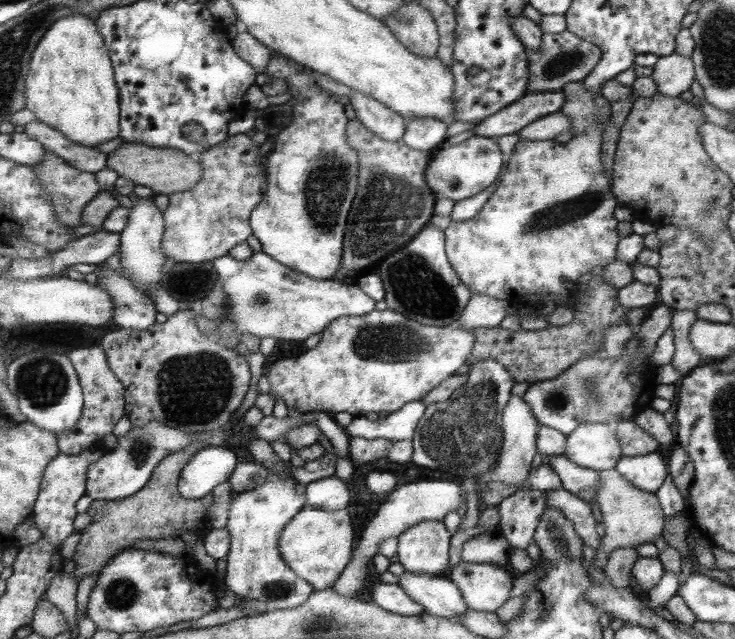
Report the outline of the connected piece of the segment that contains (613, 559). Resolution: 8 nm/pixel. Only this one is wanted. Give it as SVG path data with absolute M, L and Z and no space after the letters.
M633 547L612 551L603 566L603 574L609 585L615 586L615 589L627 589L631 582L633 564L638 558L636 548Z

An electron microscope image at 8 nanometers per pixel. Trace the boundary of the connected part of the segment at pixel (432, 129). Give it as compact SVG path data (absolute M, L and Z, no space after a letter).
M419 118L407 121L401 141L417 151L433 151L445 140L449 123L435 118Z

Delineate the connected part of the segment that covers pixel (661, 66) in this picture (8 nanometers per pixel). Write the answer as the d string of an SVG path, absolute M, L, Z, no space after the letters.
M677 53L658 57L652 69L650 78L662 96L678 97L689 90L694 79L693 61Z

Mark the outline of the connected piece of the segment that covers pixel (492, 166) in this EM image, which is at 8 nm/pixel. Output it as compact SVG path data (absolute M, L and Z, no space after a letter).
M472 136L461 144L449 146L432 155L427 165L426 181L437 198L452 200L470 199L478 192L485 190L499 178L502 168L502 152L499 152L493 139Z

